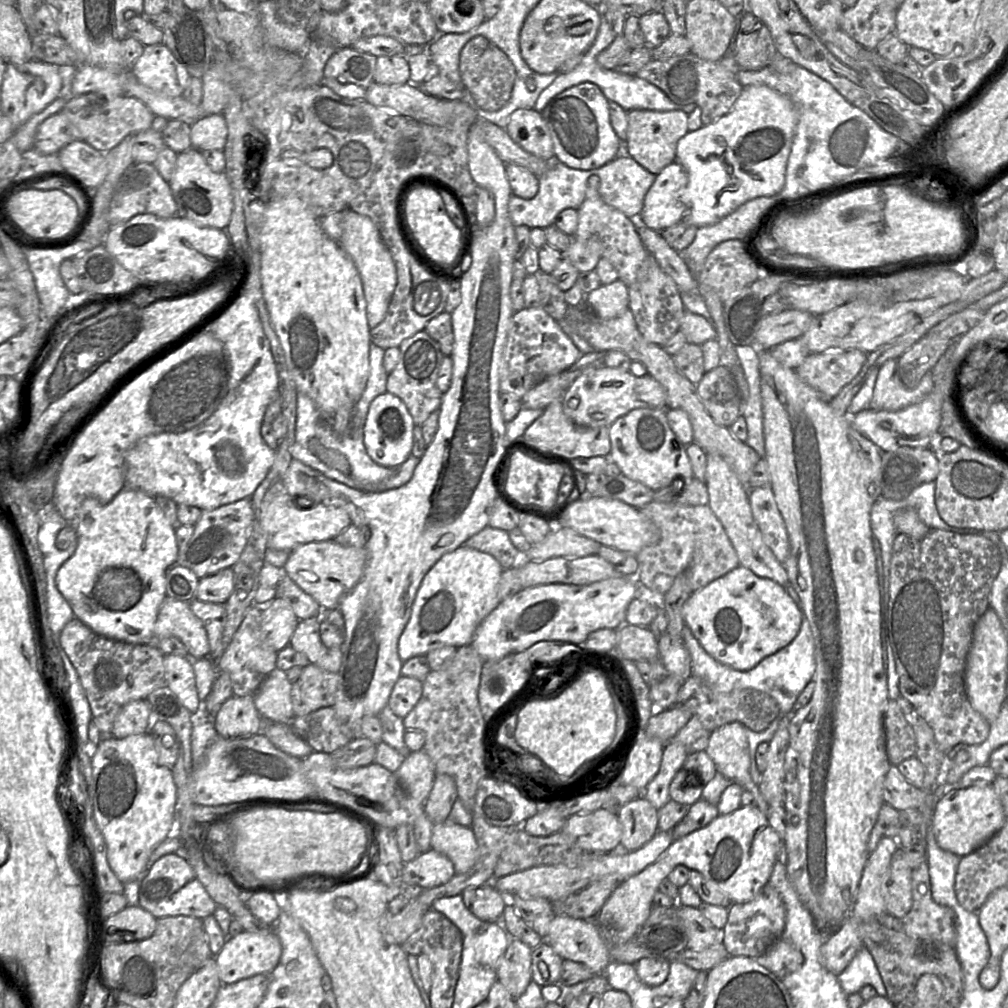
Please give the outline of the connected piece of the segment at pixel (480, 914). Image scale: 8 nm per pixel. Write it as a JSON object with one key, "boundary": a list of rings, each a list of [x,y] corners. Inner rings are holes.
{"boundary":[[[490,882],[466,888],[461,894],[465,906],[481,921],[501,921],[505,907],[504,896]]]}

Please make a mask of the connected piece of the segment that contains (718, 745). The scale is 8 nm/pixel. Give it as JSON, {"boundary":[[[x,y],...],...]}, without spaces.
{"boundary":[[[730,722],[714,730],[706,753],[715,764],[718,773],[732,783],[749,791],[757,801],[757,807],[767,817],[768,803],[750,775],[750,754],[745,726]]]}

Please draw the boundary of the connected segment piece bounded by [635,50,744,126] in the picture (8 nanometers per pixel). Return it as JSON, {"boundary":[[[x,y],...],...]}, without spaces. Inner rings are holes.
{"boundary":[[[731,50],[717,61],[704,60],[689,52],[667,60],[651,60],[635,75],[658,87],[678,105],[695,104],[701,109],[705,126],[727,114],[740,96],[744,88],[737,79],[740,69]]]}

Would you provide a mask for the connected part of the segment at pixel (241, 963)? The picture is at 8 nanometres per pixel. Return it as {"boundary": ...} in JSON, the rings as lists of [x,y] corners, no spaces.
{"boundary":[[[242,931],[233,937],[227,937],[223,948],[215,956],[219,979],[222,984],[228,985],[258,974],[269,974],[277,966],[281,953],[281,944],[275,931]]]}

